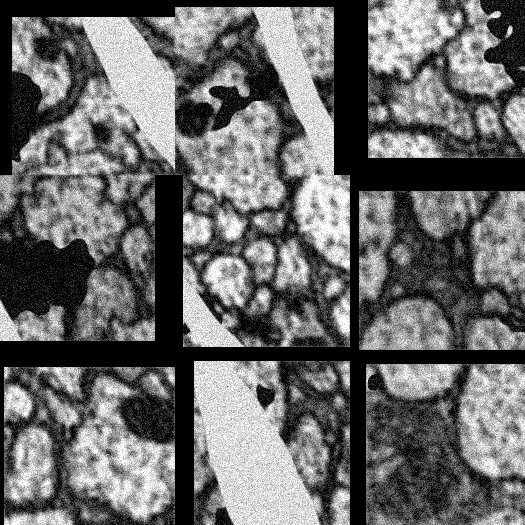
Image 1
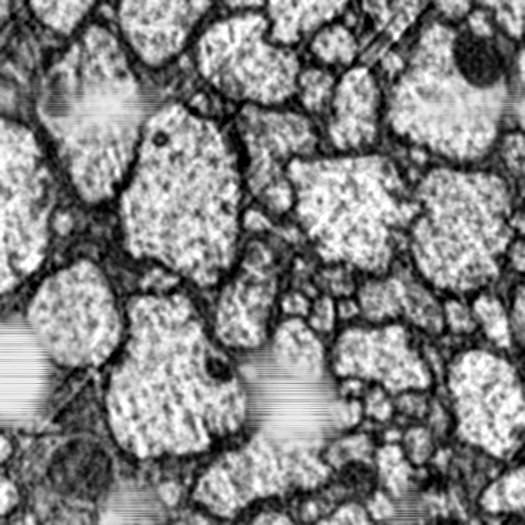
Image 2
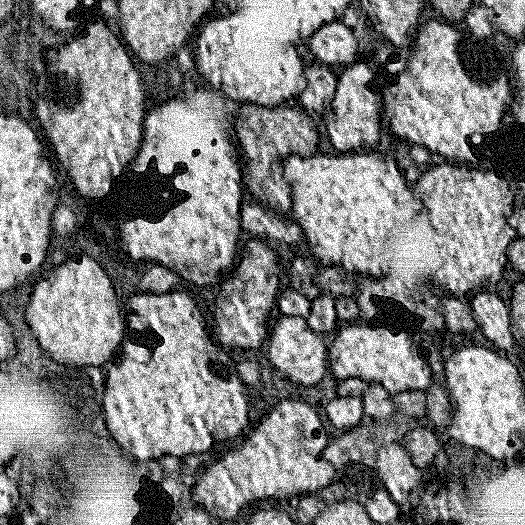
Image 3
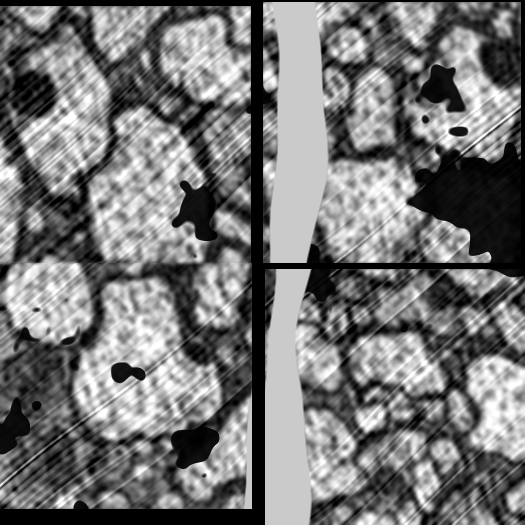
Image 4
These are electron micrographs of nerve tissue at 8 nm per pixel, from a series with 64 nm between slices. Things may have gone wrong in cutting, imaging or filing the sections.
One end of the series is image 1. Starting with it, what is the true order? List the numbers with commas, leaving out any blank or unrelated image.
1, 2, 3, 4

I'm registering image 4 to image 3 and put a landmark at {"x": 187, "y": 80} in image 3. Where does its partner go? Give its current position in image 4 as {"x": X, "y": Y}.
{"x": 149, "y": 84}

